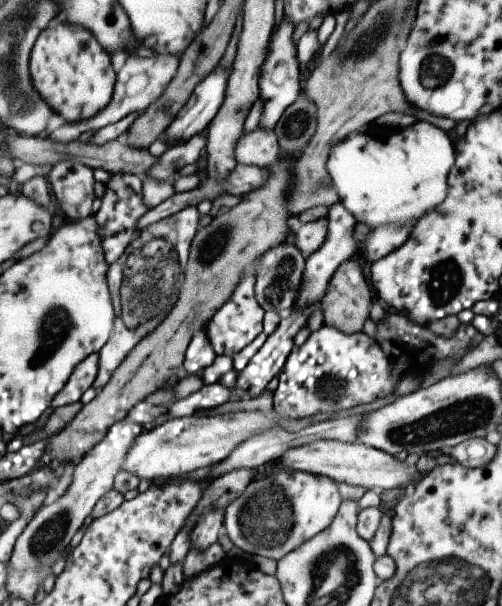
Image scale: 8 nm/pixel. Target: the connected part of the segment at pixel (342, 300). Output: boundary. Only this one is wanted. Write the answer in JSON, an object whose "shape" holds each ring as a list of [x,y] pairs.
{"shape":[[[355,257],[340,263],[328,282],[324,297],[319,302],[324,317],[323,324],[334,327],[345,335],[361,332],[365,320],[369,317],[370,291],[359,262],[360,260]]]}

